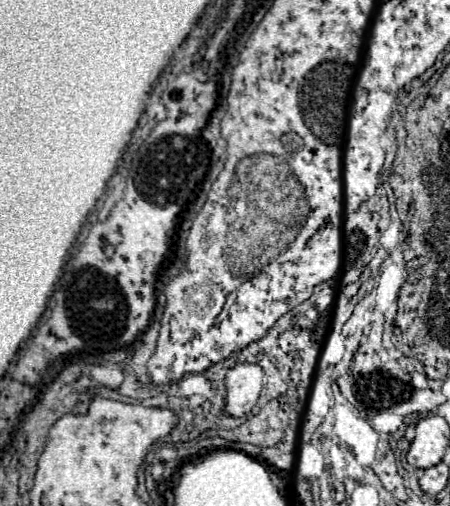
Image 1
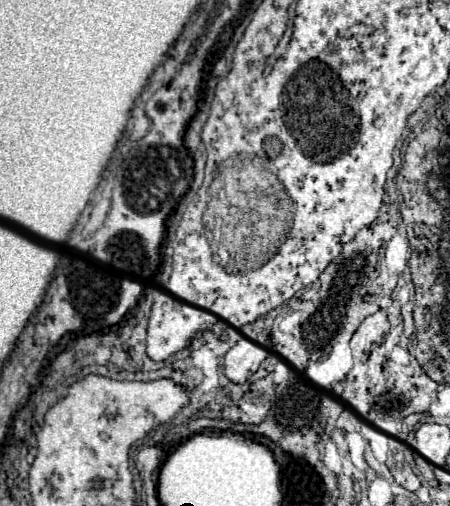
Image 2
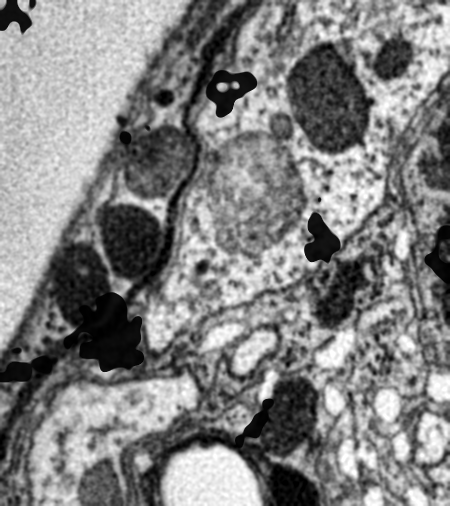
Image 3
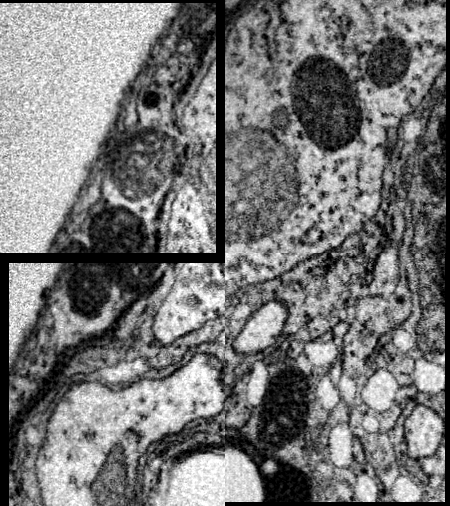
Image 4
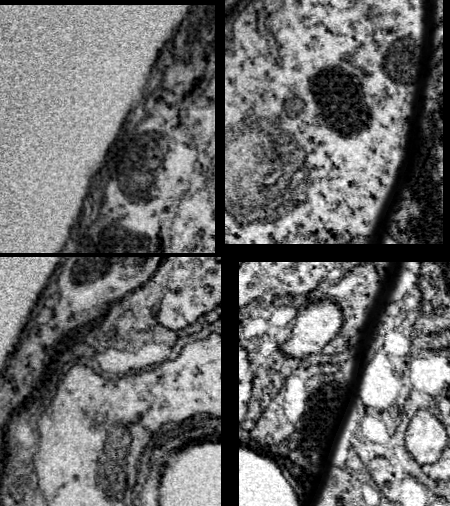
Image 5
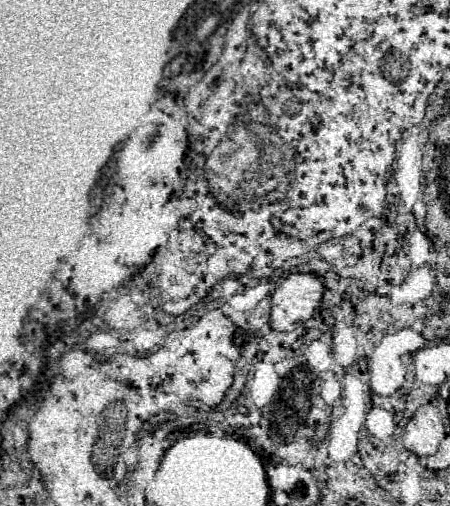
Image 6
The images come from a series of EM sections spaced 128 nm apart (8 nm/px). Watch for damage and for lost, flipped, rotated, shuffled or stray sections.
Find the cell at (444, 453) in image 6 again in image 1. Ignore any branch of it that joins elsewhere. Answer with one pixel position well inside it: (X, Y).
(434, 479)

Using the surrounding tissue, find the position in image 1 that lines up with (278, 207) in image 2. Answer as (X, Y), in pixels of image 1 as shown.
(299, 197)

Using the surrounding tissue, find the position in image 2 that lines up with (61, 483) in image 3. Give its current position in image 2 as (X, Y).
(66, 473)

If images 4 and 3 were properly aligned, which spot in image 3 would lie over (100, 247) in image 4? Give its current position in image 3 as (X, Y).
(110, 244)

